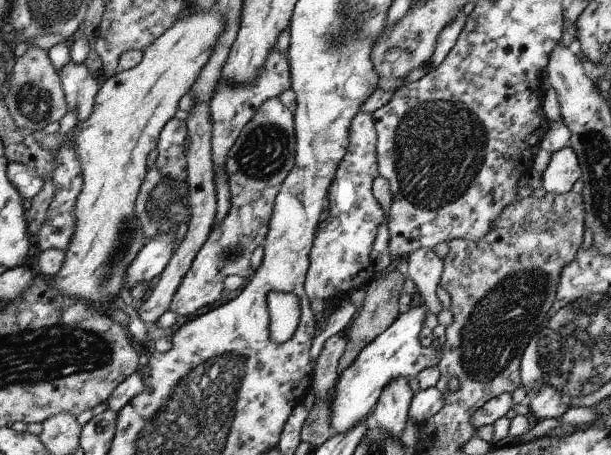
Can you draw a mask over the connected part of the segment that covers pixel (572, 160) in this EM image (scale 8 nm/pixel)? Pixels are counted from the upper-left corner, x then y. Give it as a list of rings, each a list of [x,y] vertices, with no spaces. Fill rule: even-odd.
[[[570,146],[560,148],[551,155],[546,170],[542,172],[542,186],[547,193],[563,194],[576,190],[582,175],[578,160]]]

